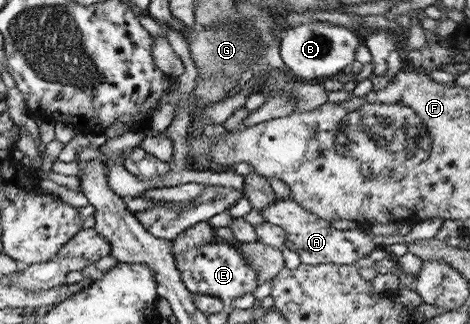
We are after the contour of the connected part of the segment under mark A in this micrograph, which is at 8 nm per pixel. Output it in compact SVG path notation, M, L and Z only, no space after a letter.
M275 198L270 206L260 211L263 223L281 227L286 233L285 245L296 251L301 264L318 265L321 263L336 265L352 265L358 259L368 256L374 250L371 236L360 228L338 230L330 226L329 222L317 215L306 211L293 200Z

